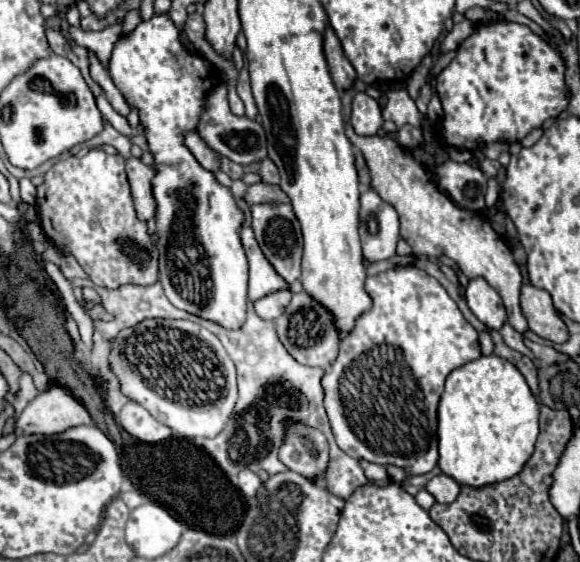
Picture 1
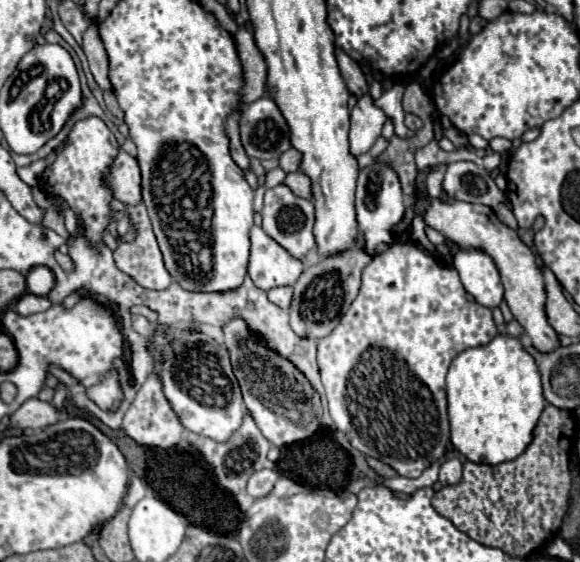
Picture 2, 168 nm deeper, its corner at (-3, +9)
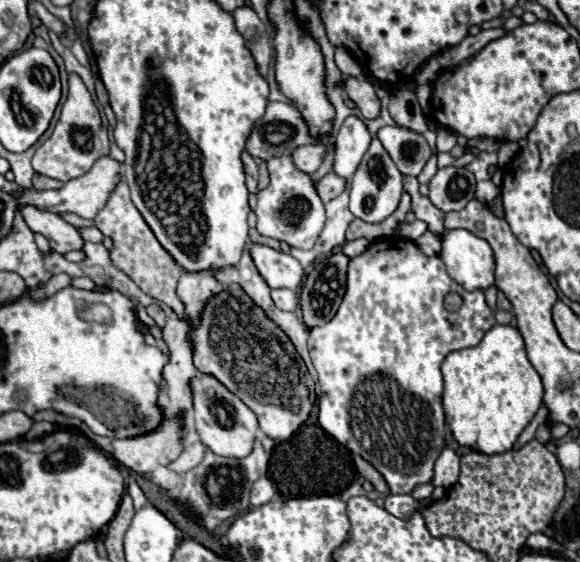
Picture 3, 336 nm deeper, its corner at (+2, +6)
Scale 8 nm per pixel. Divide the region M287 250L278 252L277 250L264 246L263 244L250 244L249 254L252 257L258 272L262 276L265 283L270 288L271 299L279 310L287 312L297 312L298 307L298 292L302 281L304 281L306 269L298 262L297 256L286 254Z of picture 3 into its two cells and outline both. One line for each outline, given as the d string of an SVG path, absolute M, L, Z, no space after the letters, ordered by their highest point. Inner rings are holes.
M250 244L249 254L258 272L270 289L288 289L299 292L306 269L298 262L297 256L286 254L263 244Z
M270 289L271 299L279 310L297 312L298 292L288 289Z

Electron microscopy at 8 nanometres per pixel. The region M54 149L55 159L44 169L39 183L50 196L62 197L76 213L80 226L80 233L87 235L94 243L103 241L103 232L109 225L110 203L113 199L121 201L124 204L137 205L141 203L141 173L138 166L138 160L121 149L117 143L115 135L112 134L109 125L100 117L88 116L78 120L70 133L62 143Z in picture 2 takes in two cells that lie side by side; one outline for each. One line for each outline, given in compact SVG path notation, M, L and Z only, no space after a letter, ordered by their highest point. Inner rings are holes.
M96 116L78 120L59 144L53 151L55 159L44 169L39 183L50 196L62 197L70 205L78 217L80 233L87 235L94 243L102 243L103 232L110 222L110 203L113 200L104 178L121 146L109 125Z
M120 148L104 178L113 199L124 204L141 203L141 173L138 160Z

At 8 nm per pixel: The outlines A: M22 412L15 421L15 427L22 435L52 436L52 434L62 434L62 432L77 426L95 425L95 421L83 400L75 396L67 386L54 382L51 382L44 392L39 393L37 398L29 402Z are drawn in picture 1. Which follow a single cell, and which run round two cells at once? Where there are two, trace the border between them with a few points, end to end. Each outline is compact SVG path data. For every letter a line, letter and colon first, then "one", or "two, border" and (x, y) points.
A: one

